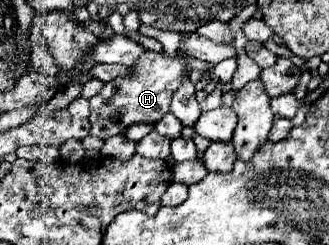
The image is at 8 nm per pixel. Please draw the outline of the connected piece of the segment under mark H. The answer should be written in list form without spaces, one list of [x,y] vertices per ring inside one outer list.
[[[145,49],[141,57],[129,67],[129,75],[115,77],[113,81],[107,81],[101,91],[89,99],[91,103],[91,135],[99,139],[107,139],[111,135],[119,133],[119,121],[121,121],[121,133],[123,127],[131,123],[155,123],[169,111],[169,99],[175,93],[175,89],[181,85],[185,75],[189,73],[189,61],[191,57],[183,51],[177,51],[173,57],[165,51],[151,51]]]

